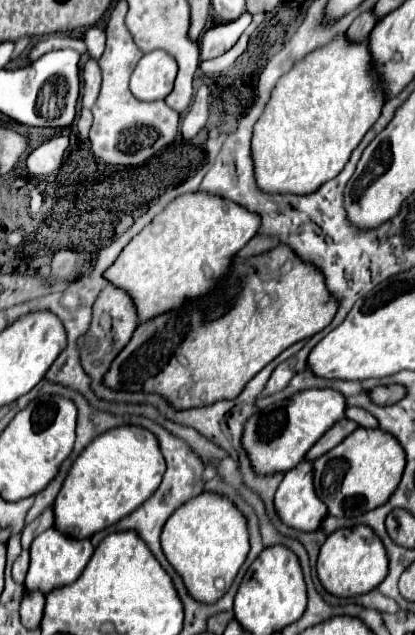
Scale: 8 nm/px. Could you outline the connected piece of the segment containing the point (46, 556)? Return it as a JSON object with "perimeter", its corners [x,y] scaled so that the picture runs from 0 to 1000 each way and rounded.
{"perimeter":[[[133,828],[99,838],[75,857],[75,891],[70,891],[70,901],[60,910],[60,926],[99,929],[113,935],[128,926],[171,920],[176,913],[190,910],[190,904],[210,891],[219,872],[224,872],[224,857],[214,847],[205,847],[205,850],[166,847],[152,838],[142,838]]]}

